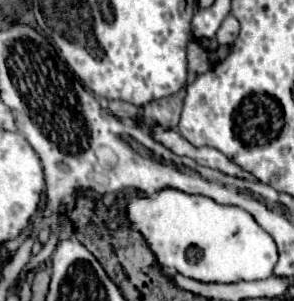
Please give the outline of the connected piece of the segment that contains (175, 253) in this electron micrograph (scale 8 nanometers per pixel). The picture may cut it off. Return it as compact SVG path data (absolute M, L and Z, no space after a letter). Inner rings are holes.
M165 189L151 197L135 197L129 201L127 215L147 239L161 267L169 273L177 271L203 283L235 283L259 281L273 275L277 263L277 245L263 231L253 215L241 207L219 205L203 195L187 195L177 189Z

